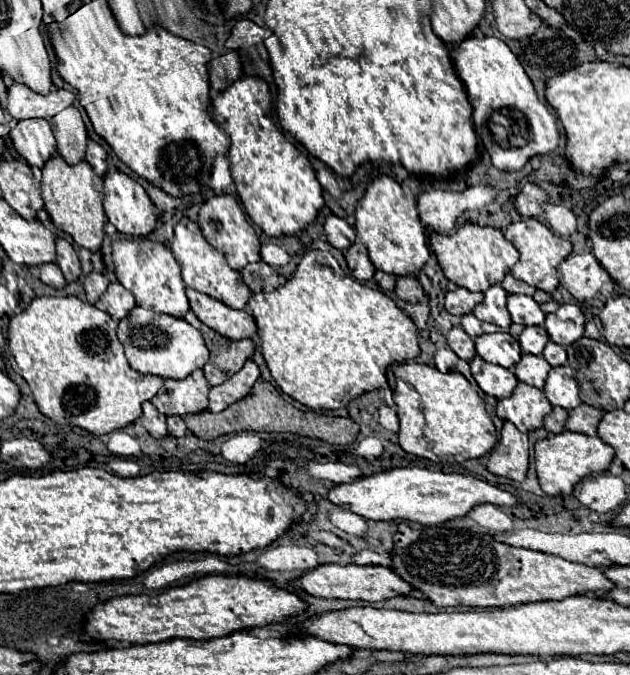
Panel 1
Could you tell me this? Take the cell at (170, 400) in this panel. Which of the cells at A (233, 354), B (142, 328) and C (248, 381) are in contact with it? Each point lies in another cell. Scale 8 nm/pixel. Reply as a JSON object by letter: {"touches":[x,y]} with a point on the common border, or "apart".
{"A":{"touches":[206,378]},"B":{"touches":[185,377]},"C":{"touches":[208,398]}}

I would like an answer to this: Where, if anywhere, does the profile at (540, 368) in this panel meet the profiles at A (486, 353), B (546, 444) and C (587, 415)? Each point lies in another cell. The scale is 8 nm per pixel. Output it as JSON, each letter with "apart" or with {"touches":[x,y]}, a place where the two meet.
{"A":{"touches":[517,361]},"B":"apart","C":"apart"}

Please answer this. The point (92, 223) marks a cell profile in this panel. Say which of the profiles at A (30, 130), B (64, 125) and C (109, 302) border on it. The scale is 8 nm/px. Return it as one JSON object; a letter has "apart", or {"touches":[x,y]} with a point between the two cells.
{"A":{"touches":[48,160]},"B":{"touches":[67,162]},"C":"apart"}

